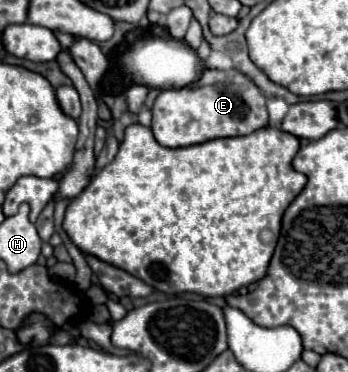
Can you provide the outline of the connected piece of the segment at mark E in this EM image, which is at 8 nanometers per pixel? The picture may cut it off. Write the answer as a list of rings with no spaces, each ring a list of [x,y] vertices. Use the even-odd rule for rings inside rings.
[[[205,68],[195,84],[161,90],[153,108],[151,130],[155,140],[167,148],[193,146],[215,138],[245,136],[267,126],[265,94],[239,70]]]

